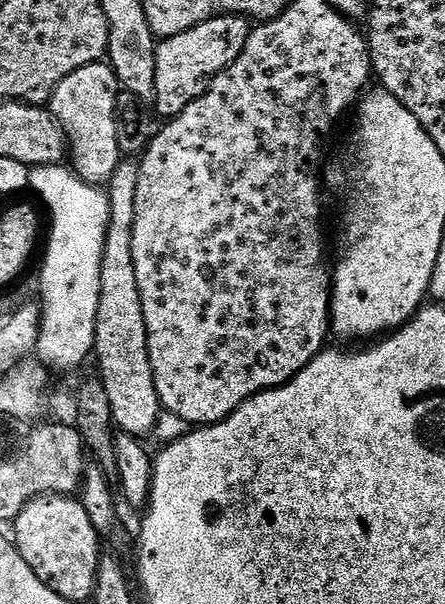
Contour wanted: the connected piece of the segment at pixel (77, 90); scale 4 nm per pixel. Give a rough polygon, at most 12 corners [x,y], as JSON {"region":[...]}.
{"region":[[101,61],[74,69],[46,107],[70,166],[106,185],[122,162],[120,82]]}

